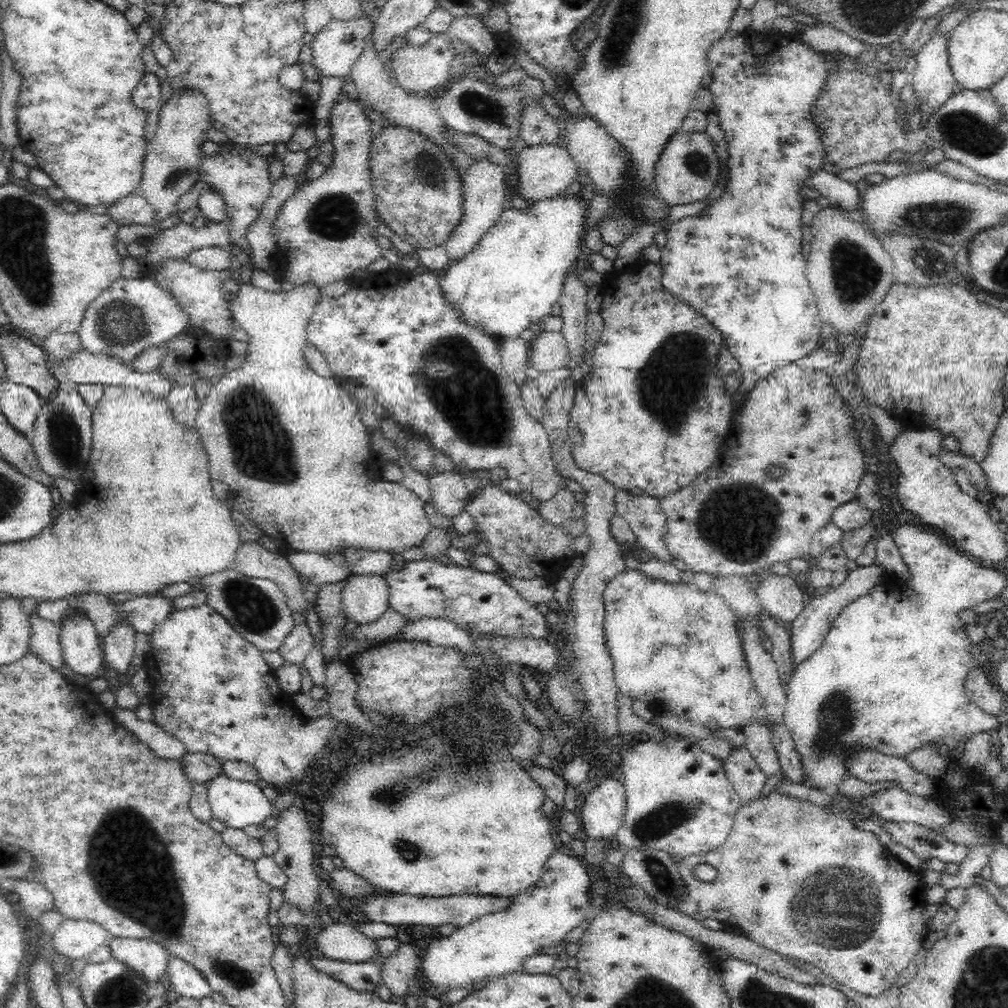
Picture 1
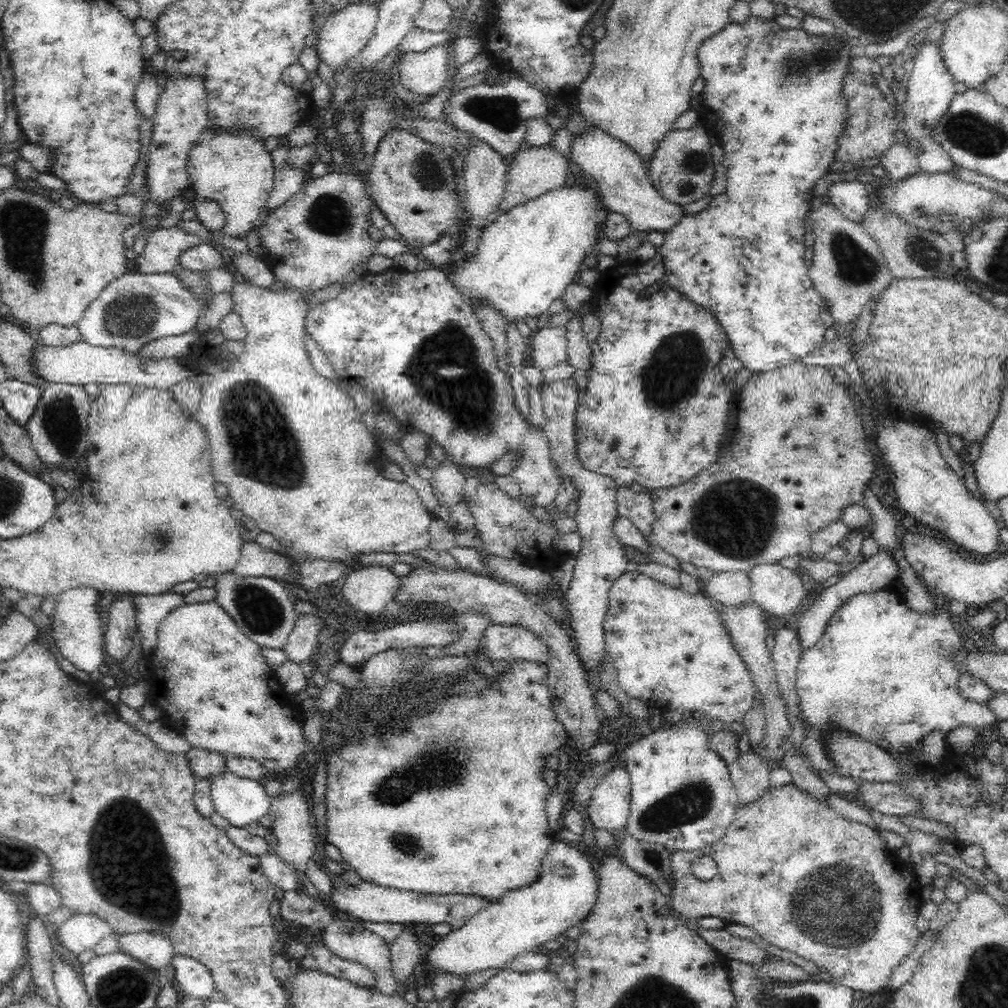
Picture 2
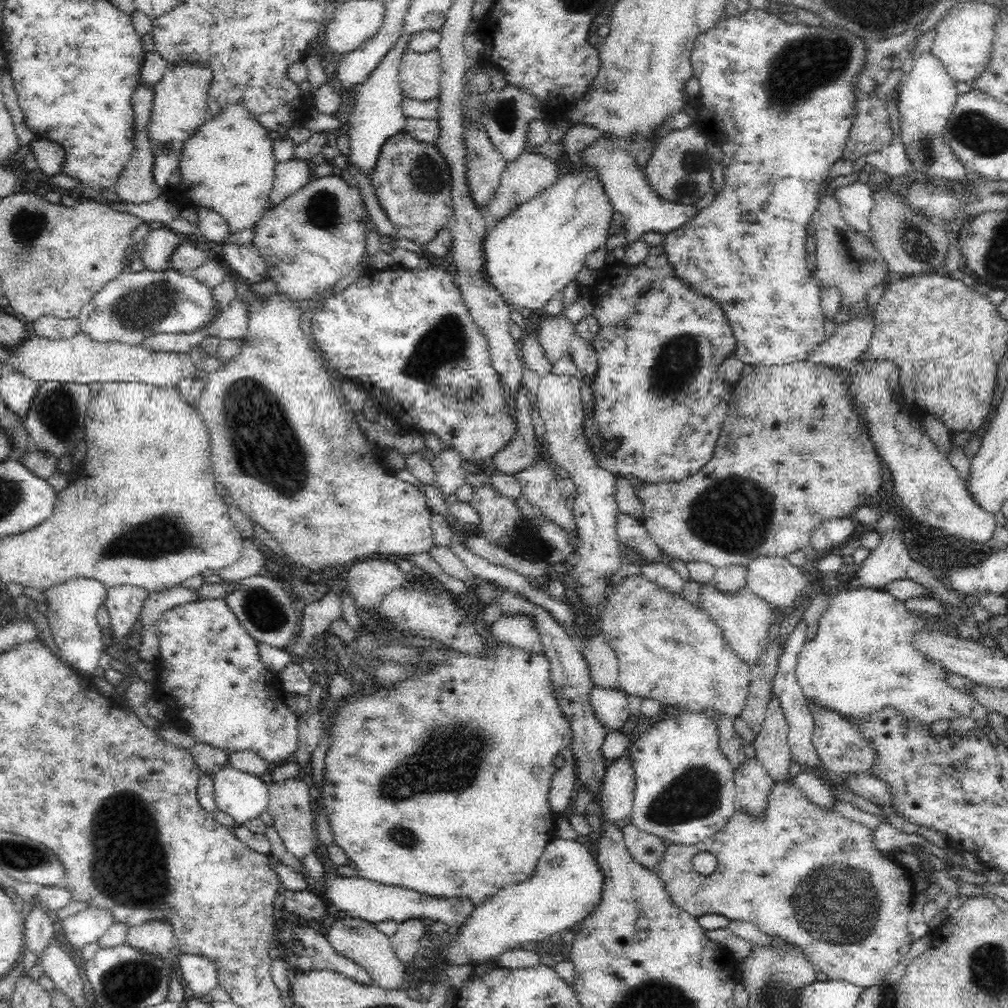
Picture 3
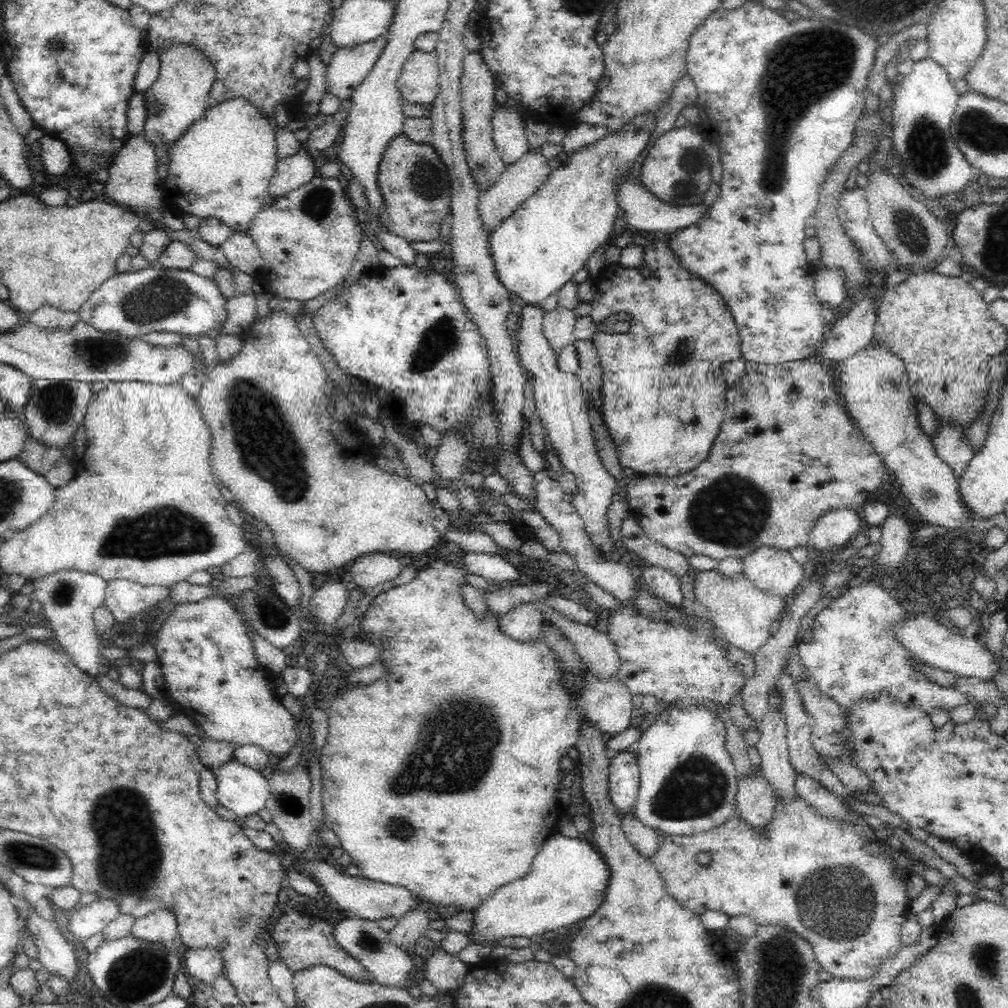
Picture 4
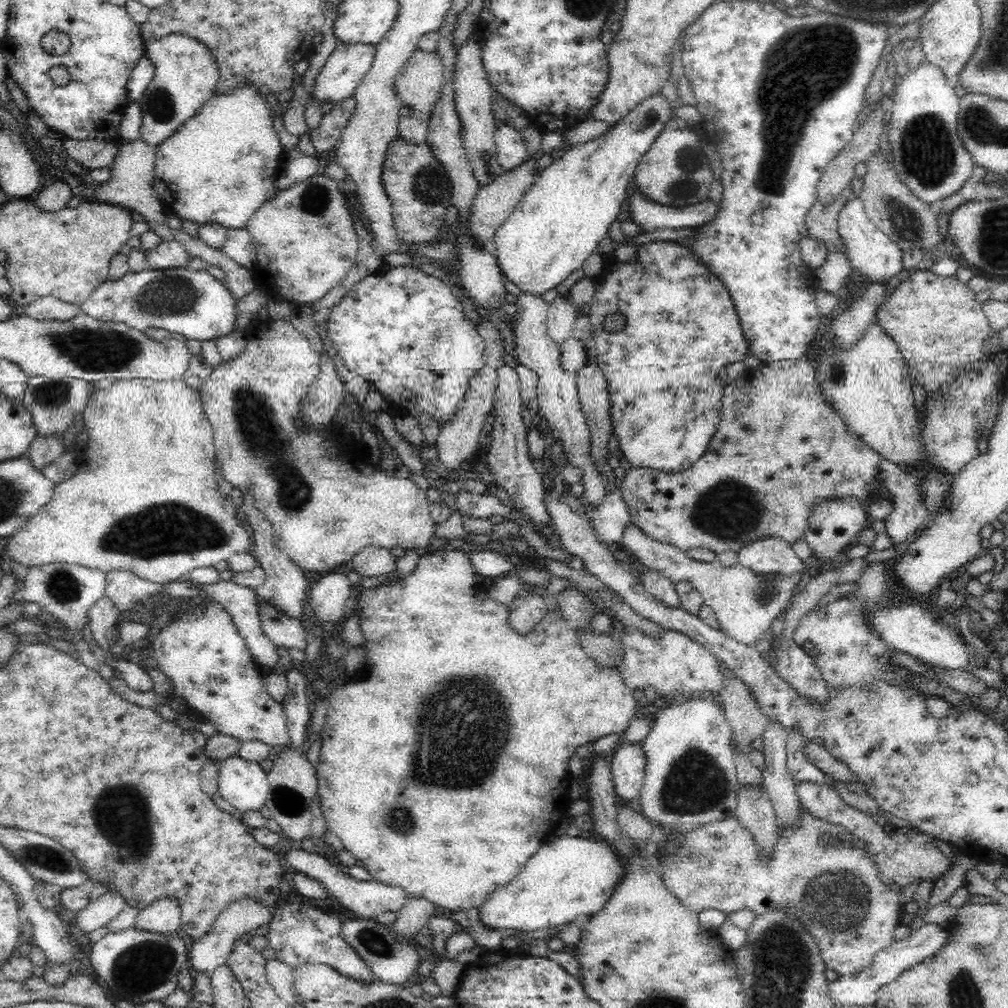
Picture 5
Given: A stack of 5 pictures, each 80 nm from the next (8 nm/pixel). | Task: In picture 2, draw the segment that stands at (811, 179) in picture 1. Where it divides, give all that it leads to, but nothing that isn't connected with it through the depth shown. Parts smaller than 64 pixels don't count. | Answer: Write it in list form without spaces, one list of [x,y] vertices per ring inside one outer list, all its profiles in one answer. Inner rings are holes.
[[[858,180],[837,181],[829,184],[826,193],[833,206],[849,220],[860,223],[869,212],[870,196]]]

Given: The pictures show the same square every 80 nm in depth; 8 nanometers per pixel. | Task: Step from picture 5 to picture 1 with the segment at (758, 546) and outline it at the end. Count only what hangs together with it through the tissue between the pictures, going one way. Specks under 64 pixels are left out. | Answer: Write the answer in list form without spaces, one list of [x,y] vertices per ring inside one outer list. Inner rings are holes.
[[[766,575],[760,582],[755,595],[763,610],[781,624],[791,624],[804,610],[807,598],[798,586],[798,578]]]

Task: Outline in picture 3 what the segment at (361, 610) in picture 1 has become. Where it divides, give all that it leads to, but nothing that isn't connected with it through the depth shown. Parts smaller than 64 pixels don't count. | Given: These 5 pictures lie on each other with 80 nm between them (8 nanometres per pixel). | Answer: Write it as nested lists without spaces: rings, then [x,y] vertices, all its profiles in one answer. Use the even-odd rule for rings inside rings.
[[[388,559],[356,560],[348,568],[346,590],[354,597],[355,604],[366,610],[379,608],[389,592],[407,585],[406,575],[398,569],[396,562]]]

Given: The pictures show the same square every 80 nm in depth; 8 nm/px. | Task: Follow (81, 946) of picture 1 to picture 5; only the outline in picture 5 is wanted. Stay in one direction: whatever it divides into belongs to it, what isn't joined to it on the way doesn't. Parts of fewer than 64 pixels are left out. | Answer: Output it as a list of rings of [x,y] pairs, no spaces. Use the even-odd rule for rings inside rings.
[[[106,892],[97,899],[89,901],[88,906],[75,912],[74,925],[85,934],[97,928],[106,927],[108,922],[126,908],[126,901],[118,893]]]

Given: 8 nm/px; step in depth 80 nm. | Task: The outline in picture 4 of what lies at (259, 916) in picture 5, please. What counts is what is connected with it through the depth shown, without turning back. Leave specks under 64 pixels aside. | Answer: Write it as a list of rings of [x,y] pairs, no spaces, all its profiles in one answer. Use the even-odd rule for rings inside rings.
[[[188,949],[182,957],[182,971],[192,986],[213,986],[222,970],[220,951],[210,949]]]

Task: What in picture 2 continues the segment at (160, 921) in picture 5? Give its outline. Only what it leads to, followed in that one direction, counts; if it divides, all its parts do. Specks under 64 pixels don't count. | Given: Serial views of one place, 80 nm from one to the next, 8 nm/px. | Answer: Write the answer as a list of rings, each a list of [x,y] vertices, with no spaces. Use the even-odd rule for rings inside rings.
[[[130,933],[116,938],[117,949],[156,971],[170,964],[175,952],[168,937],[154,933]]]

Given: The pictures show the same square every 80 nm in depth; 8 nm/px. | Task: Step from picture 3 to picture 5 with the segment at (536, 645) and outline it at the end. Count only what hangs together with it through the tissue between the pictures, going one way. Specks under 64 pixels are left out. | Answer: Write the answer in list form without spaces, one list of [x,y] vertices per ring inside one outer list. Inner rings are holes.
[[[518,595],[509,606],[508,625],[514,633],[529,633],[546,615],[547,605],[540,595]]]

